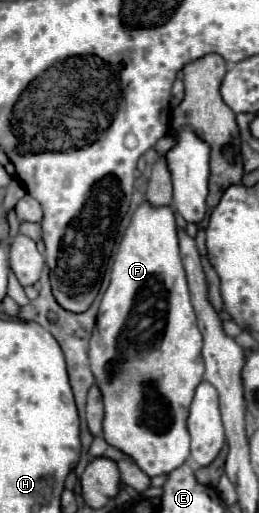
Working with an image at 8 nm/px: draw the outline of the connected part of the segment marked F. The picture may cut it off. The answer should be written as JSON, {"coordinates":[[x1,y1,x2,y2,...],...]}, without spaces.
{"coordinates":[[149,201,141,203,133,217,131,223,123,235,123,241,119,245,115,263,113,263,113,271,111,271,111,283,109,289,103,295,101,307,99,307,99,315,97,315,97,325,95,325,95,333,91,337,91,347,89,347,89,363,91,363,91,371,95,375,95,383,103,395,103,405,105,405,105,417,103,417,103,439,113,445,115,449,123,451,125,455,129,455,137,467,149,475,167,475,169,471,177,469,181,463,185,463,189,459,189,433,185,427,185,419,189,415,189,405,191,399,195,395,195,387,203,381,203,359,201,359,201,333,197,327,197,319,195,319,195,311,191,307,189,301,189,289,187,289,187,279,185,279,185,269,181,263,181,255,179,255,179,233,177,233,177,225,175,225,175,215,171,207,153,207]]}

